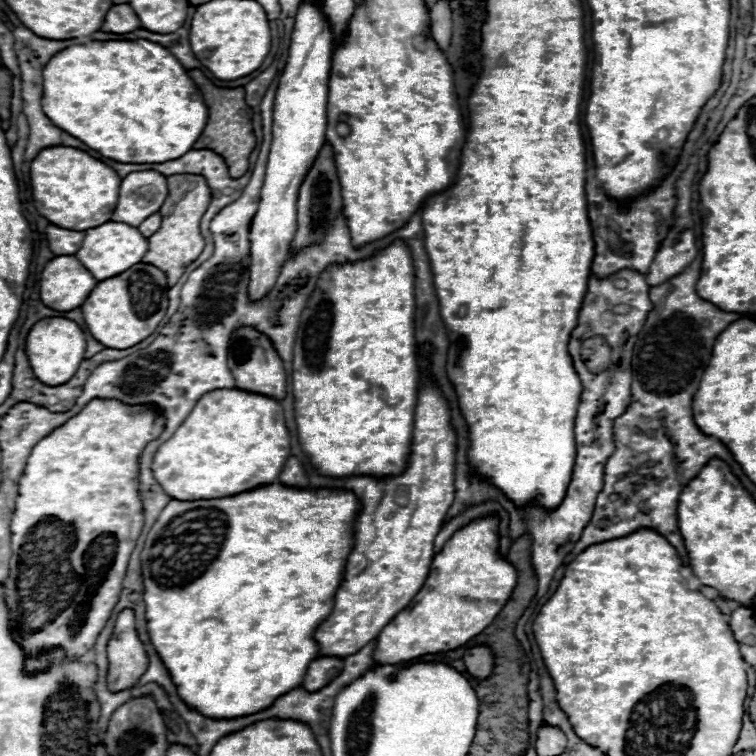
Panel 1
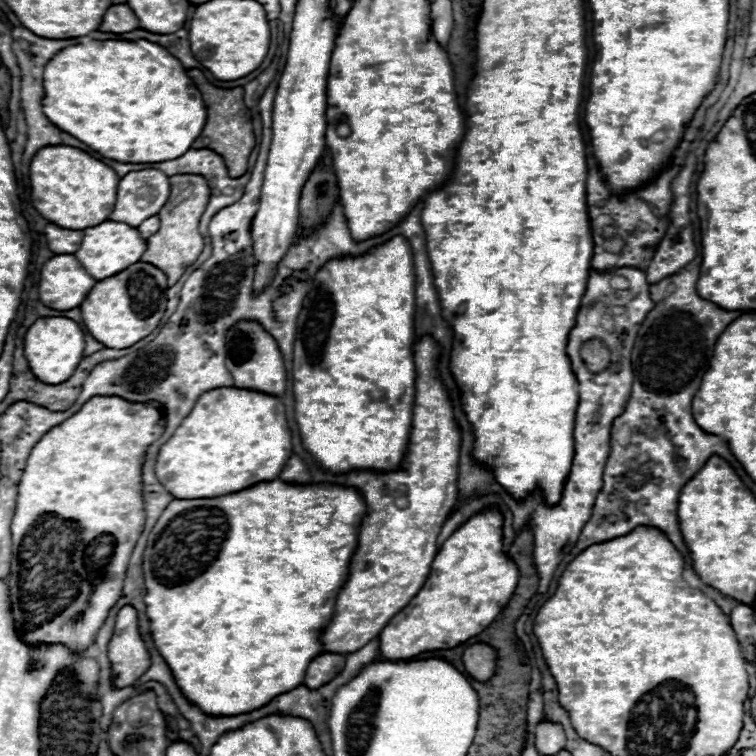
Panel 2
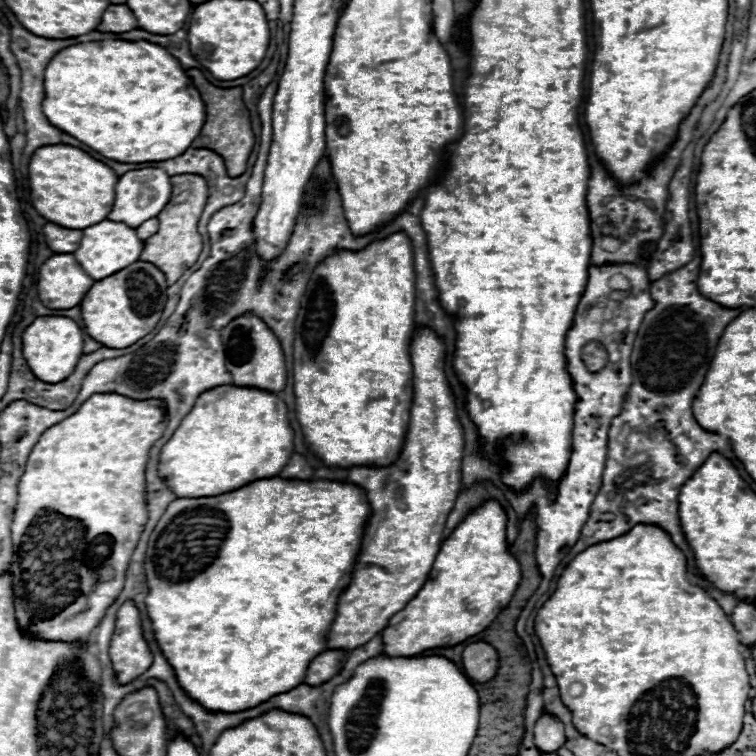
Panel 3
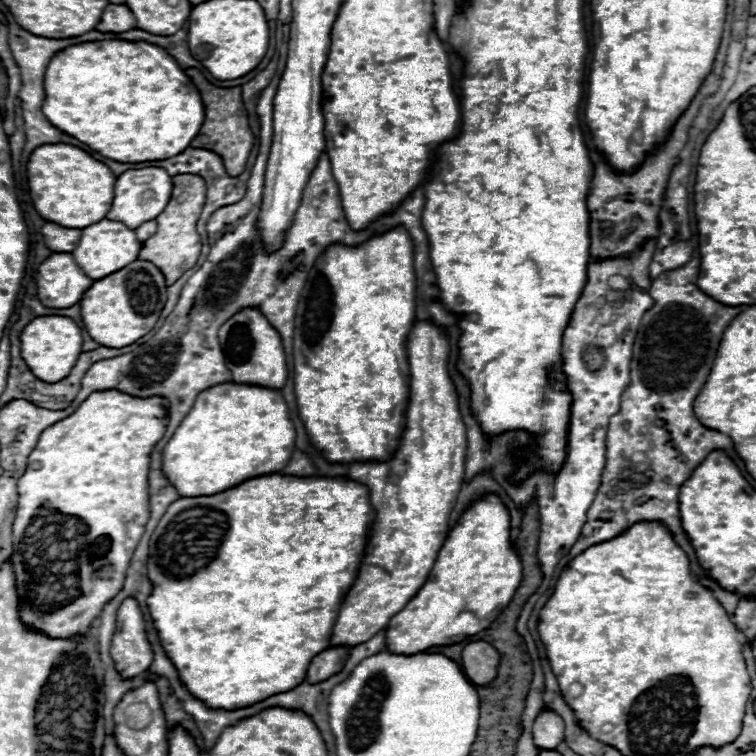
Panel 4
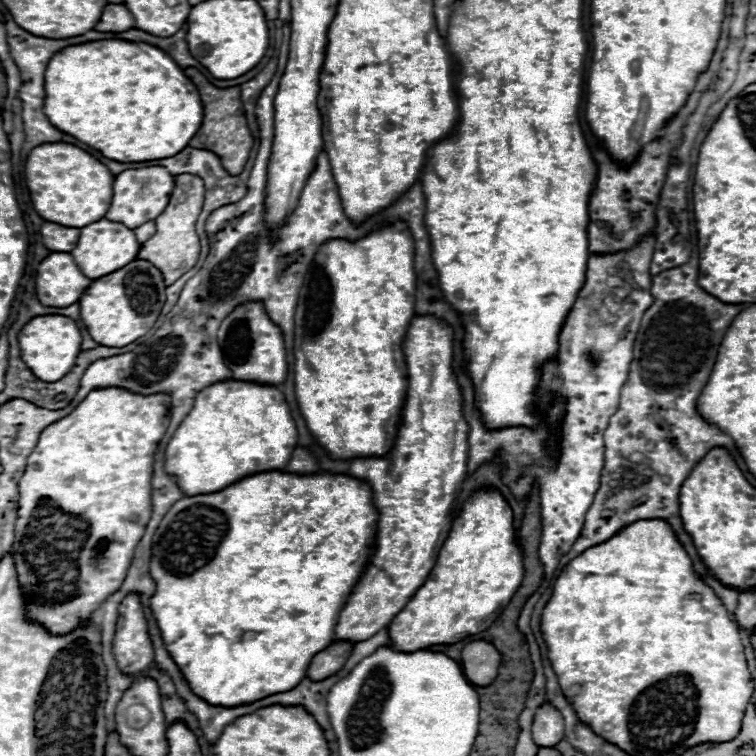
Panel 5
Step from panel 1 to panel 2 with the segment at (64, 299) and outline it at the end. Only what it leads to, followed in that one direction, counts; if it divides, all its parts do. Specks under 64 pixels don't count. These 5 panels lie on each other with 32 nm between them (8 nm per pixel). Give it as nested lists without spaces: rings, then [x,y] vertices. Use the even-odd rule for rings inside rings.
[[[52,256],[40,272],[40,300],[52,310],[72,310],[82,304],[96,280],[84,272],[74,256]],[[52,262],[70,262],[70,266],[52,266]]]

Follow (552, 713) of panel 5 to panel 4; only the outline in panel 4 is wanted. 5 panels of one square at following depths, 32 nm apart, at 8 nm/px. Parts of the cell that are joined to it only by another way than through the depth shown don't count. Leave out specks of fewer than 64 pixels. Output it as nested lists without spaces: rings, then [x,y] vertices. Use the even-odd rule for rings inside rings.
[[[542,708],[542,712],[538,714],[538,718],[534,722],[532,734],[534,734],[534,744],[538,748],[544,748],[544,750],[558,748],[564,742],[562,718],[558,714],[554,714],[552,710]]]

